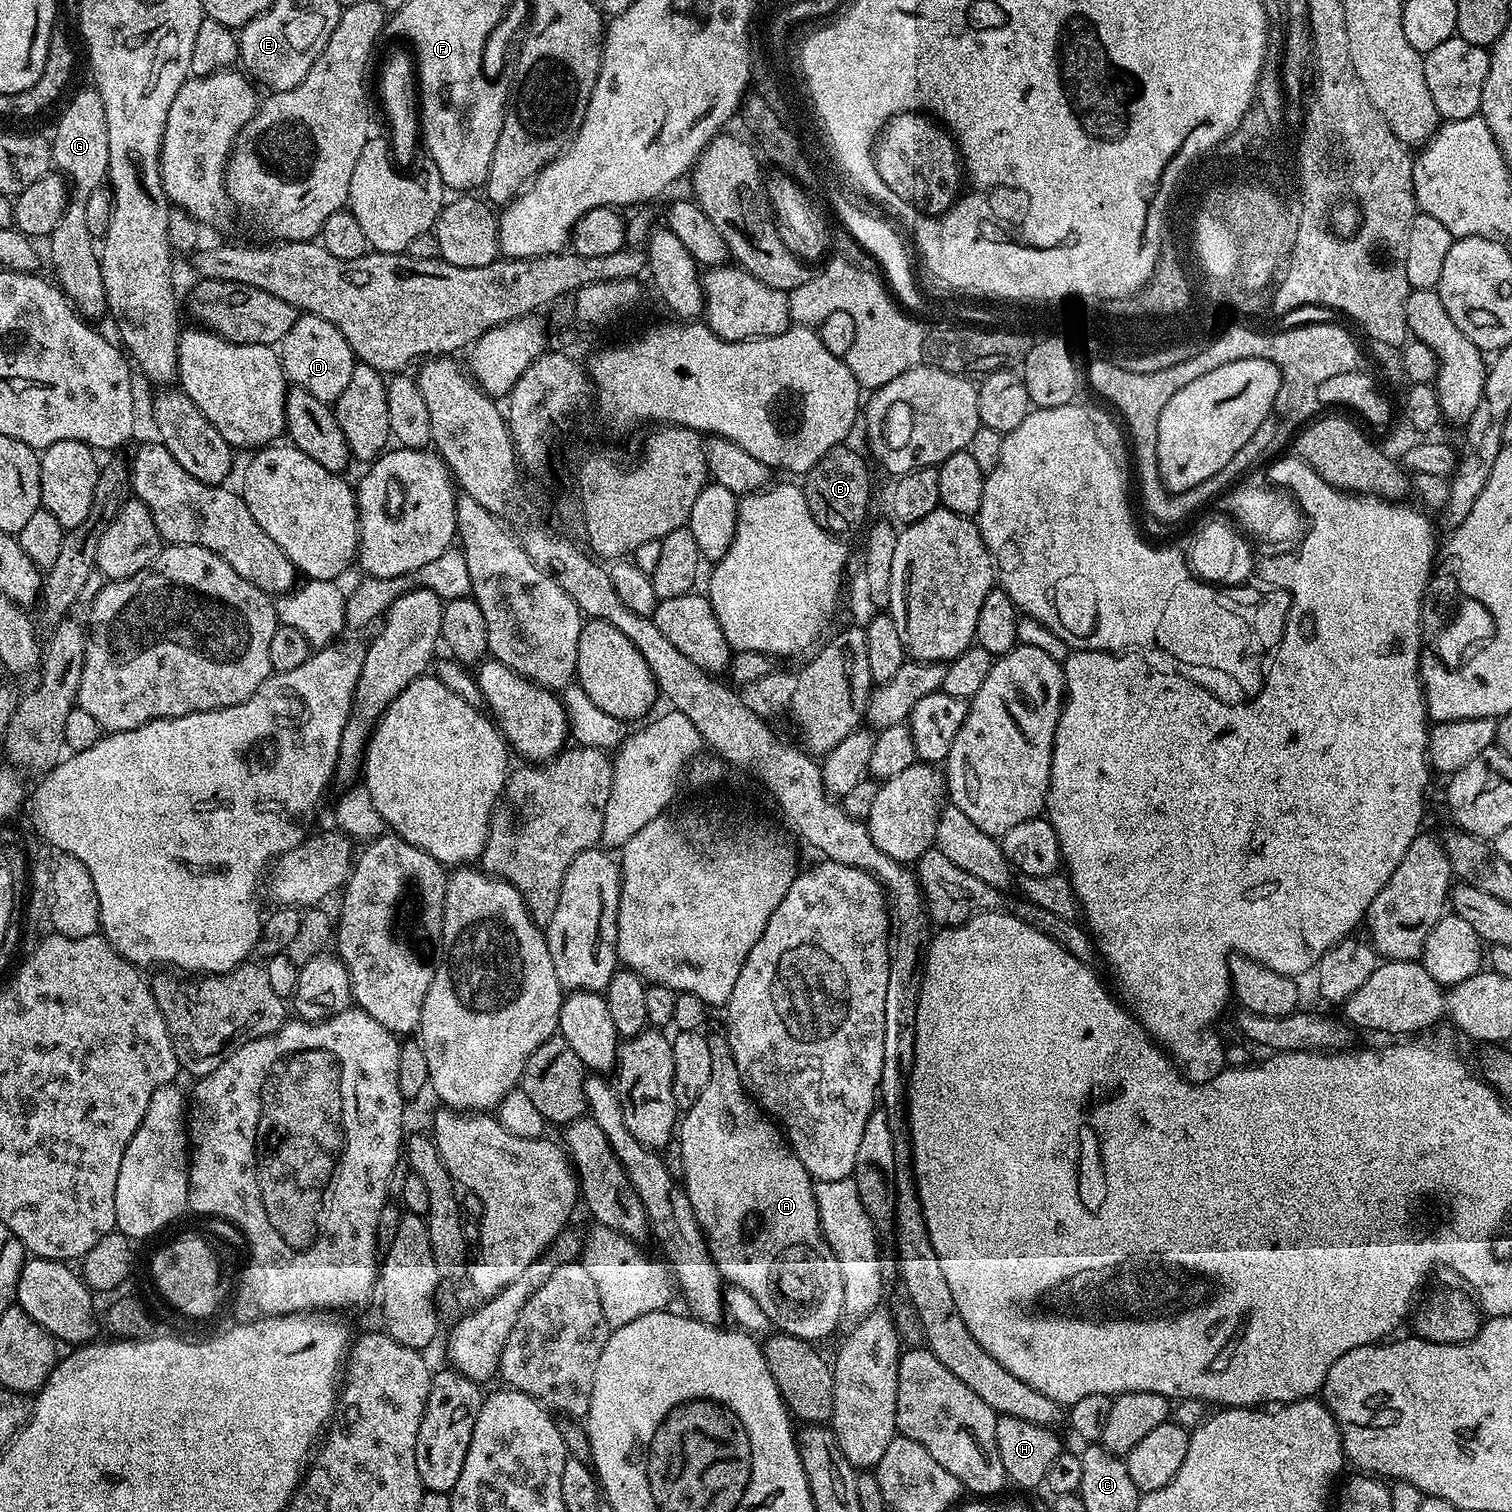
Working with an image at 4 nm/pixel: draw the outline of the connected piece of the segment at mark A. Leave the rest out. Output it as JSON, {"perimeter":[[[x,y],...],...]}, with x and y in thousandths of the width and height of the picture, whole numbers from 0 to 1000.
{"perimeter":[[[481,679],[468,681],[467,692],[470,692],[470,716],[467,716],[467,721],[462,724],[462,729],[456,731],[452,736],[448,743],[448,753],[451,755],[451,769],[452,769],[452,776],[451,785],[455,789],[456,798],[459,798],[459,806],[462,806],[462,811],[466,814],[466,821],[468,822],[468,829],[475,837],[477,844],[483,851],[493,853],[501,864],[504,864],[504,869],[507,869],[509,876],[516,878],[515,880],[520,884],[527,884],[529,886],[535,888],[542,888],[545,886],[556,876],[556,872],[559,872],[558,866],[558,846],[557,845],[557,837],[554,837],[554,832],[552,827],[545,821],[545,815],[542,813],[541,806],[541,798],[540,797],[540,786],[538,781],[530,771],[530,769],[526,763],[524,761],[518,748],[506,736],[496,723],[493,721],[492,716],[489,714],[488,705],[485,702],[485,697],[483,694]]]}

